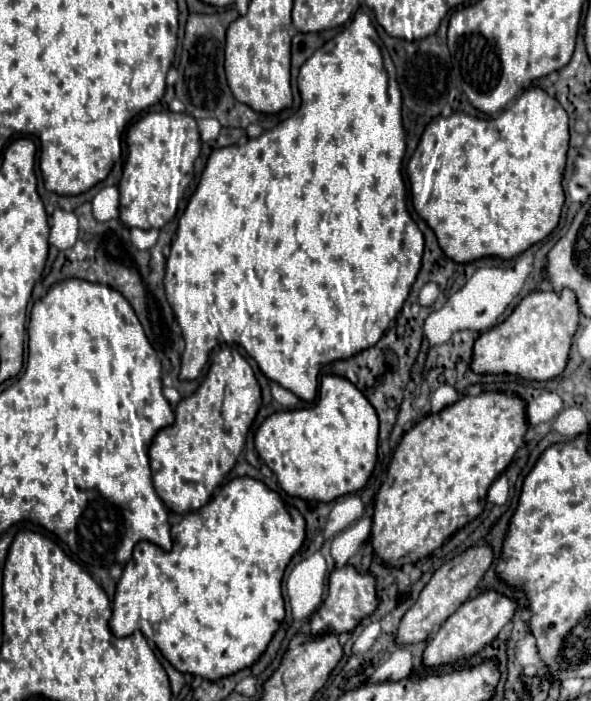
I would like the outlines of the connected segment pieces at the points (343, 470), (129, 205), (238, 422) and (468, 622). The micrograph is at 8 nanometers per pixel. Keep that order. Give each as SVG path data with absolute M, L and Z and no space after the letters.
M323 376L317 404L313 408L277 412L269 416L255 434L255 450L259 452L261 460L275 472L279 486L289 496L331 502L339 496L353 494L367 484L377 462L377 436L379 436L377 412L367 402L367 398L347 378Z
M149 112L129 128L127 146L129 154L119 182L119 220L129 228L163 228L177 212L177 204L189 184L185 182L187 174L193 170L193 162L201 150L197 122L187 114Z
M221 348L199 390L175 408L175 424L157 432L149 448L153 484L163 504L177 514L201 510L237 464L247 432L261 408L261 390L237 348Z
M485 590L475 598L467 600L453 616L447 618L447 622L439 628L439 632L429 640L423 652L425 666L433 668L447 662L455 662L457 658L463 658L463 656L477 654L485 644L489 644L503 630L507 622L511 622L515 610L517 610L517 600L497 590Z

